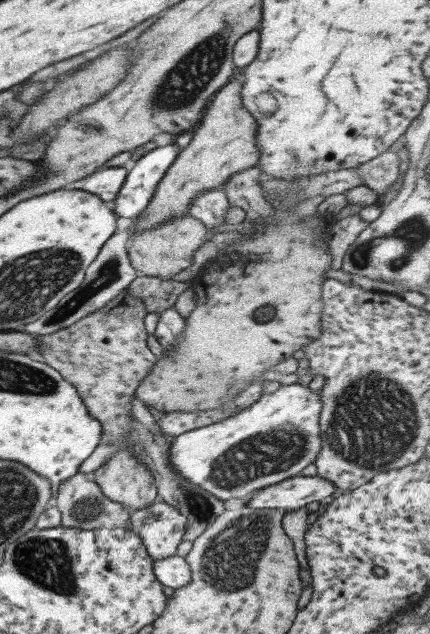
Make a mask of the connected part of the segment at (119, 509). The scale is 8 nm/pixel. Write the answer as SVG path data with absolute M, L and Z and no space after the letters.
M77 472L75 476L71 476L59 484L52 505L61 512L61 526L82 530L93 530L100 527L105 529L129 528L132 514L127 506L119 504L103 494L99 484L93 479L93 475L81 472Z

